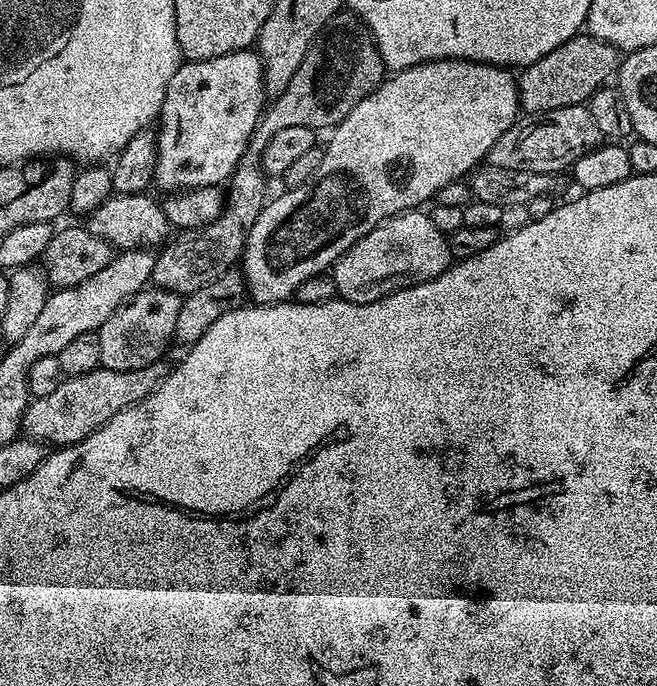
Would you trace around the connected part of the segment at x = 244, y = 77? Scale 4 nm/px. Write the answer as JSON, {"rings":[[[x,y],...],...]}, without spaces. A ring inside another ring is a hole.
{"rings":[[[255,51],[181,63],[166,86],[160,107],[155,187],[171,194],[185,188],[223,185],[240,165],[265,106],[264,67]]]}

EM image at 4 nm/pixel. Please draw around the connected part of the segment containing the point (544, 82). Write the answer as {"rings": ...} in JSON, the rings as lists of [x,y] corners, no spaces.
{"rings":[[[581,34],[562,42],[546,58],[527,64],[519,69],[518,87],[520,107],[528,114],[542,114],[546,110],[562,110],[562,106],[587,104],[598,89],[605,87],[608,80],[617,75],[622,59],[622,52],[598,37]]]}

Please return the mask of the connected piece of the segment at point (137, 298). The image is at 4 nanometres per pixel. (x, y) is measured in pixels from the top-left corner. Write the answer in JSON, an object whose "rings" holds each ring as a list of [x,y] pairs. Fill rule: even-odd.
{"rings":[[[149,286],[118,306],[118,310],[114,310],[114,314],[110,314],[110,318],[106,318],[98,330],[102,353],[100,367],[110,370],[142,370],[142,366],[163,361],[168,343],[173,343],[176,335],[181,299],[177,292]]]}

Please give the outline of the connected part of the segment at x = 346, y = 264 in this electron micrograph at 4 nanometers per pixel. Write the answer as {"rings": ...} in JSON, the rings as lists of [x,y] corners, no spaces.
{"rings":[[[413,210],[410,212],[400,212],[392,216],[389,220],[383,220],[370,234],[358,238],[346,254],[342,254],[336,259],[335,264],[330,269],[330,275],[334,278],[336,295],[339,299],[349,300],[355,304],[365,304],[366,302],[378,302],[390,294],[394,294],[403,288],[413,288],[422,282],[430,282],[438,278],[454,263],[454,257],[448,245],[448,236],[434,226],[431,215],[424,210]]]}

